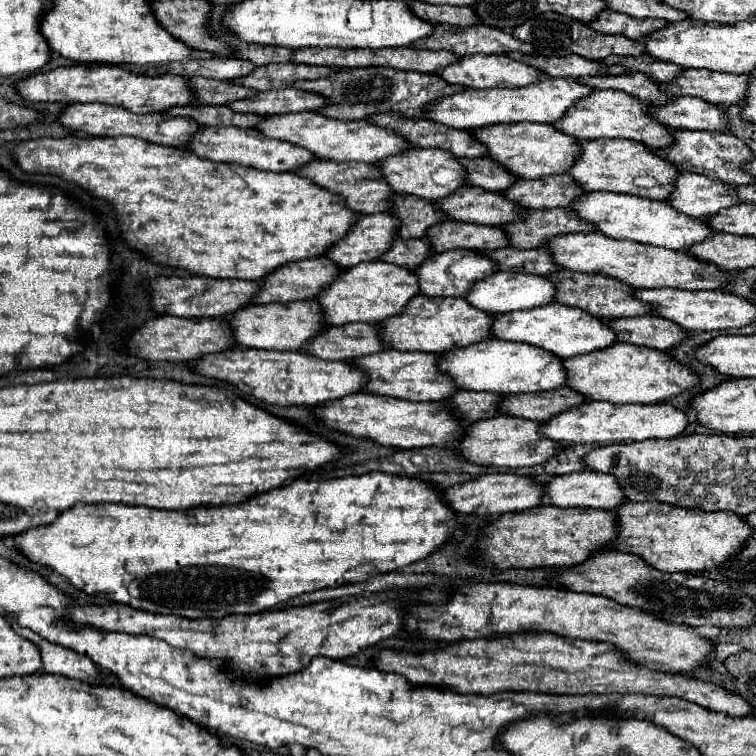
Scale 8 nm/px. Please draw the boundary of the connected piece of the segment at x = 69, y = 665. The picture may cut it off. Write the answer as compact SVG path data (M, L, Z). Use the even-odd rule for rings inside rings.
M11 623L11 625L21 637L25 637L25 639L33 641L35 645L39 645L45 673L55 673L55 675L63 675L63 677L69 677L69 679L97 683L97 685L103 681L103 675L99 673L97 665L89 657L84 657L72 649L63 647L63 645L45 641L35 631L19 627L17 623Z

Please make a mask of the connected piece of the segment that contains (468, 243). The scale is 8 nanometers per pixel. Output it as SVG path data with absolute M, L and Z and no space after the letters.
M447 221L429 229L431 245L437 253L451 249L471 249L471 251L493 251L509 247L509 237L503 227L489 227L465 221Z

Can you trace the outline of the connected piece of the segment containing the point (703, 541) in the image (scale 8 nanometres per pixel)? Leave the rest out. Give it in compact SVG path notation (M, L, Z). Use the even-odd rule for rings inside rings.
M629 501L617 509L617 519L619 519L621 531L617 535L617 541L611 543L611 547L617 551L641 555L651 567L661 571L699 573L699 571L721 567L739 553L739 547L743 547L749 541L749 537L755 535L753 529L747 529L747 525L743 525L743 517L735 517L735 513L707 513L701 509L683 509L683 507L657 503L657 501L655 503Z

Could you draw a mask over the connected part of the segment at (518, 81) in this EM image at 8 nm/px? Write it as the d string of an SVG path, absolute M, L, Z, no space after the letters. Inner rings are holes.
M469 55L461 57L459 63L441 69L439 75L451 85L489 89L527 87L531 83L539 83L543 73L505 55Z

